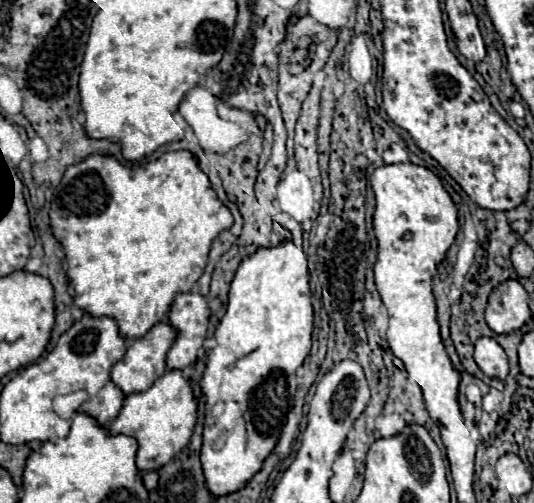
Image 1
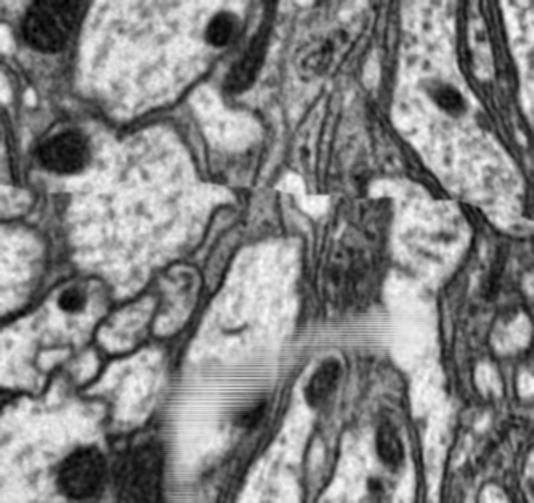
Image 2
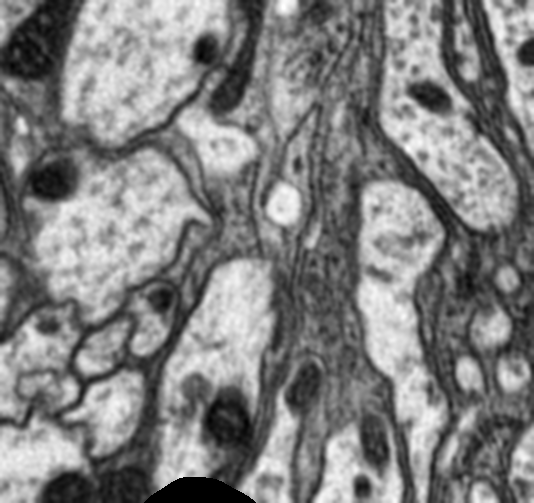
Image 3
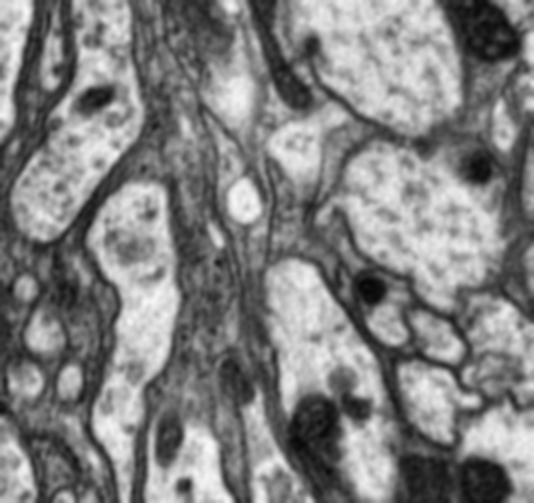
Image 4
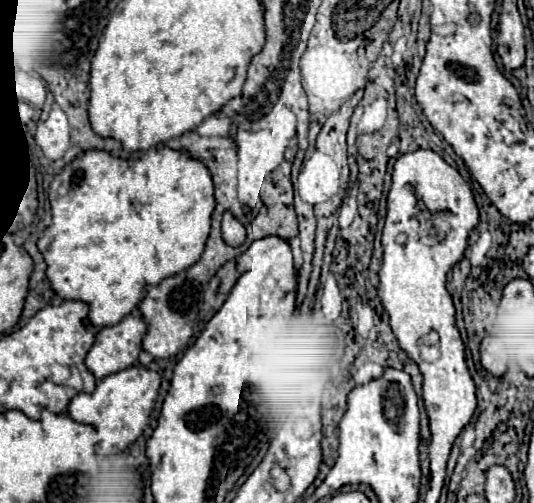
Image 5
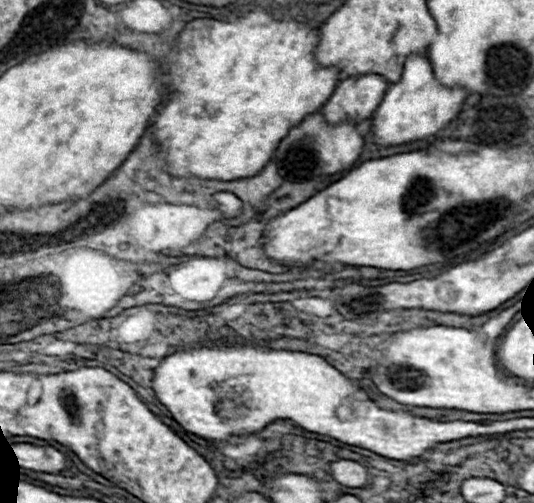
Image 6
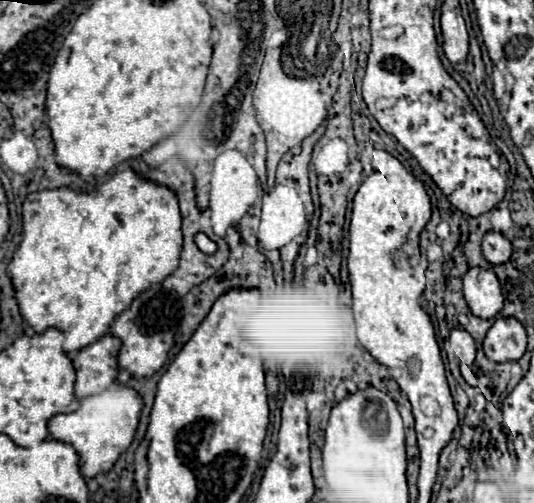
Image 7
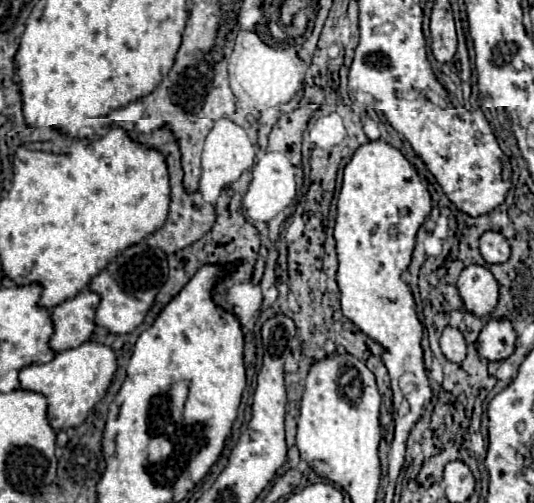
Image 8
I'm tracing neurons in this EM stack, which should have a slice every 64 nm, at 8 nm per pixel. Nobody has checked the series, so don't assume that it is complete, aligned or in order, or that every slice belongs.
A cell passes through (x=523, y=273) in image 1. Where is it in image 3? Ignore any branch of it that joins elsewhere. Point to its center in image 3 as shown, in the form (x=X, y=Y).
(x=508, y=281)

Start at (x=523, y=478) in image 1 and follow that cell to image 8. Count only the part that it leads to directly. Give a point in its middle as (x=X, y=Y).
(x=460, y=484)

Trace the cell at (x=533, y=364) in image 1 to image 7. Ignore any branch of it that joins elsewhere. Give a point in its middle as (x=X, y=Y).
(x=506, y=343)

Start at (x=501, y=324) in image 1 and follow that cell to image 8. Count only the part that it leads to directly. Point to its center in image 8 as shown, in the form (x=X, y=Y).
(x=481, y=294)

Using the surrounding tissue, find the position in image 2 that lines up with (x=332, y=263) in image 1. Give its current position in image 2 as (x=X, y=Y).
(x=343, y=271)

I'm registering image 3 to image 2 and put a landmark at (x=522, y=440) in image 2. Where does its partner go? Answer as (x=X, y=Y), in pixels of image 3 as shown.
(x=507, y=439)

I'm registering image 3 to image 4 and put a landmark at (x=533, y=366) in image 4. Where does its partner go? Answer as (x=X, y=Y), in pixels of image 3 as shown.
(x=4, y=387)

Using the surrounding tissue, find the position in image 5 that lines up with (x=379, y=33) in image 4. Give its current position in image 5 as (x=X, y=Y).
(x=179, y=41)

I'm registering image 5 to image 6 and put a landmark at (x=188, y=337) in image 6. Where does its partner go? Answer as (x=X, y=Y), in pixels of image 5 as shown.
(x=375, y=175)

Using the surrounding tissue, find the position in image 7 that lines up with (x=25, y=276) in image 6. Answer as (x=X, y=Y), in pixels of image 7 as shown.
(x=286, y=40)

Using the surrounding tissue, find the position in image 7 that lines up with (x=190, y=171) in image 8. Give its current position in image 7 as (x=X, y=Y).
(x=198, y=210)

